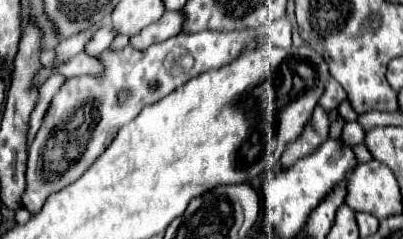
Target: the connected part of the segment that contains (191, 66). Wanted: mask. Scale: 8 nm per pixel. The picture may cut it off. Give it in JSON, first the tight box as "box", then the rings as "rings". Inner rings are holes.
{"box":[22,16,292,214],"rings":[[[284,16],[278,22],[272,22],[272,32],[266,26],[260,26],[256,30],[234,30],[234,32],[216,32],[216,30],[204,30],[198,34],[178,34],[166,42],[152,44],[146,50],[134,50],[132,46],[126,46],[122,50],[106,50],[100,54],[100,60],[106,66],[106,72],[102,78],[94,76],[80,76],[68,78],[56,98],[52,100],[52,106],[48,108],[44,122],[36,134],[36,140],[32,142],[32,148],[28,152],[28,164],[26,164],[26,188],[22,196],[22,206],[36,214],[44,200],[52,194],[62,190],[64,186],[78,180],[84,170],[110,146],[116,132],[136,118],[140,110],[148,104],[154,104],[174,92],[176,88],[184,86],[188,80],[200,76],[202,72],[222,68],[238,58],[238,54],[244,50],[244,46],[250,40],[256,40],[258,36],[270,34],[274,46],[292,46],[292,24]],[[158,82],[158,90],[152,90],[150,84]],[[126,90],[128,100],[124,104],[118,104],[118,92]]]}

